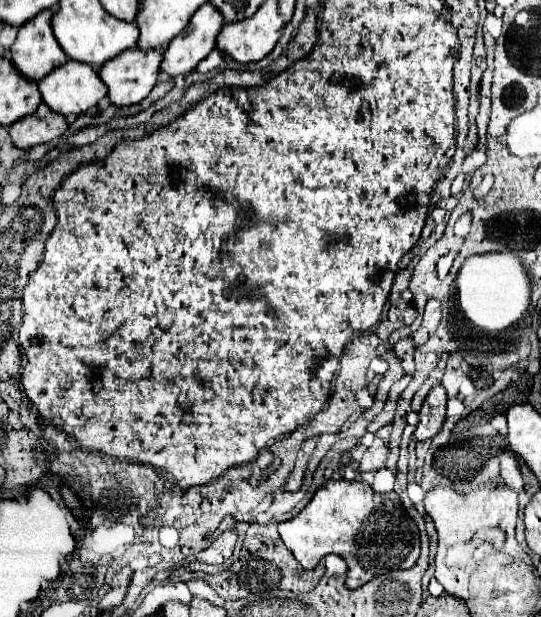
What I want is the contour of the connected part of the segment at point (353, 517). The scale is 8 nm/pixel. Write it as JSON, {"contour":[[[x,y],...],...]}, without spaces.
{"contour":[[[331,479],[319,487],[297,517],[279,523],[279,535],[305,569],[317,567],[327,553],[343,557],[349,567],[345,583],[353,589],[359,589],[359,585],[369,583],[381,573],[411,569],[421,551],[419,529],[403,509],[395,491],[381,495],[363,481],[347,479]]]}

